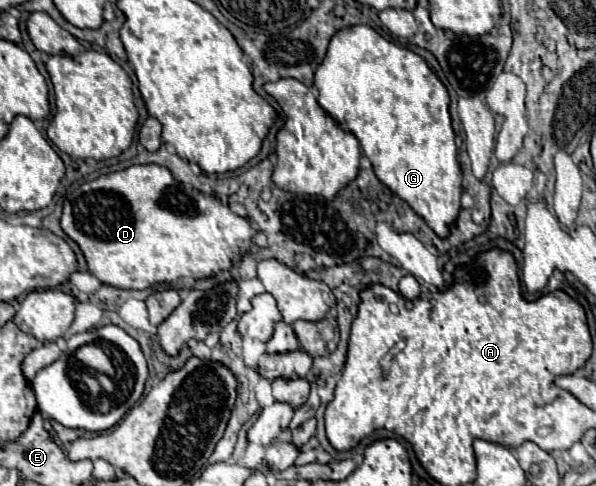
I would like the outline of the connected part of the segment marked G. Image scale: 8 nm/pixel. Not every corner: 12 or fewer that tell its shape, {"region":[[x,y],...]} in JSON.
{"region":[[367,25],[339,31],[319,105],[441,237],[463,175],[449,93]]}

